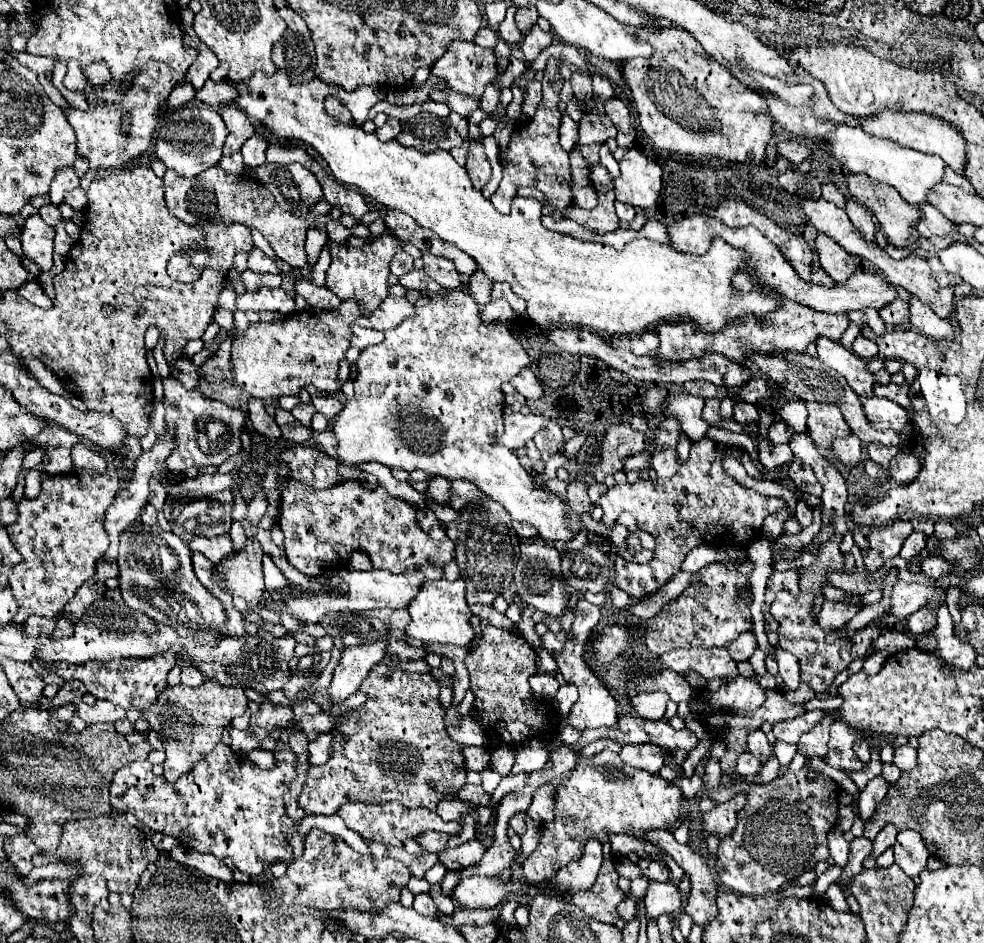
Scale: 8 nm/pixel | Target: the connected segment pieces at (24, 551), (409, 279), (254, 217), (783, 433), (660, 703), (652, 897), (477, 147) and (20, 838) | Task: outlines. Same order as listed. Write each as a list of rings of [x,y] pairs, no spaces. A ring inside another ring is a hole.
[[[58,475],[42,483],[42,491],[34,501],[18,503],[18,521],[8,525],[12,545],[22,555],[22,563],[10,573],[10,587],[16,587],[18,613],[16,623],[24,623],[30,615],[56,619],[64,605],[74,597],[76,589],[96,573],[98,559],[106,553],[110,539],[104,533],[104,517],[120,489],[120,479],[110,475]]]
[[[412,269],[410,273],[406,273],[406,275],[402,275],[400,279],[400,285],[404,285],[406,289],[432,289],[432,291],[440,291],[442,287],[436,283],[436,281],[432,281],[422,269]]]
[[[214,165],[192,179],[178,177],[174,171],[168,169],[164,175],[164,191],[166,191],[168,211],[176,215],[182,223],[196,225],[196,227],[242,223],[248,229],[258,229],[264,235],[264,239],[272,245],[276,255],[282,261],[286,261],[290,267],[304,267],[308,263],[306,249],[304,249],[306,231],[316,221],[318,215],[328,213],[332,207],[326,199],[320,199],[318,203],[312,205],[306,217],[282,211],[274,201],[274,195],[266,187],[262,187],[256,179],[252,179],[246,173],[242,175],[226,173],[220,165]]]
[[[774,421],[770,427],[768,427],[768,437],[778,445],[778,443],[790,443],[792,437],[798,435],[792,427],[788,427],[784,421]]]
[[[662,691],[638,693],[630,699],[632,707],[636,709],[636,715],[640,715],[644,719],[662,719],[666,713],[668,701],[670,701],[668,693],[662,693]]]
[[[652,881],[648,885],[644,903],[646,903],[646,921],[650,923],[650,921],[656,921],[662,913],[678,911],[682,905],[682,895],[680,895],[678,887],[670,881],[666,881],[666,883]]]
[[[470,135],[469,139],[470,146],[466,169],[468,169],[468,175],[470,175],[472,183],[474,183],[474,187],[480,191],[491,177],[491,165],[488,163],[482,142],[475,142]]]
[[[8,835],[4,841],[6,859],[22,873],[28,875],[32,871],[32,857],[38,853],[36,845],[28,841],[26,835]]]

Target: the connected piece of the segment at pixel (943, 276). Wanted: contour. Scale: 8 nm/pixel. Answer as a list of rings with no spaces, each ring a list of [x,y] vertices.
[[[932,257],[932,259],[930,259],[930,268],[932,269],[934,278],[941,287],[948,287],[948,286],[955,287],[956,285],[959,285],[963,282],[962,279],[951,278],[951,274],[949,274],[944,269],[938,257]]]

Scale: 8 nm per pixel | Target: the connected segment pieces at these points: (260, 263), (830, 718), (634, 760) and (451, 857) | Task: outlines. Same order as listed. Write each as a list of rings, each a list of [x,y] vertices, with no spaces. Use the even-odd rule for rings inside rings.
[[[256,247],[248,255],[248,269],[254,273],[280,273],[278,265]]]
[[[826,713],[822,721],[816,723],[814,729],[810,729],[808,733],[804,733],[798,741],[798,751],[802,751],[804,755],[826,755],[828,753],[828,747],[826,747],[826,741],[828,741],[828,727],[836,721],[836,713]]]
[[[624,745],[620,751],[620,759],[636,769],[644,769],[648,773],[658,773],[668,761],[668,753],[658,745]]]
[[[474,839],[474,841],[468,841],[464,845],[448,847],[448,849],[440,851],[438,859],[448,871],[458,871],[458,869],[464,869],[464,867],[476,863],[484,855],[484,851],[486,851],[486,847]]]

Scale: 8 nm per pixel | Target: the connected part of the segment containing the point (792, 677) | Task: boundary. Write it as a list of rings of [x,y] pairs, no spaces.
[[[776,649],[776,661],[778,661],[778,675],[782,677],[782,681],[790,687],[796,689],[800,683],[800,667],[798,667],[798,659],[784,651],[784,649]]]

